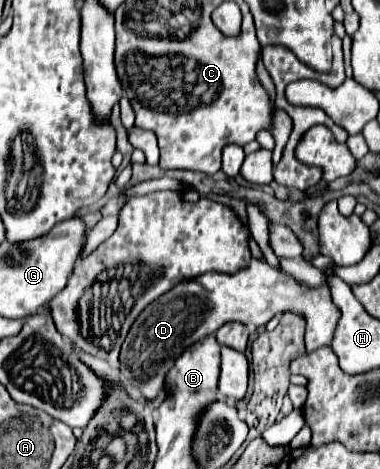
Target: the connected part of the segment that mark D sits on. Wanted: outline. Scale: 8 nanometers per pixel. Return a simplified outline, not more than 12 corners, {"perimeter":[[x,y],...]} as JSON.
{"perimeter":[[265,258],[205,272],[151,302],[121,348],[143,398],[173,360],[227,322],[305,318],[307,354],[341,312],[325,284],[299,284]]}

